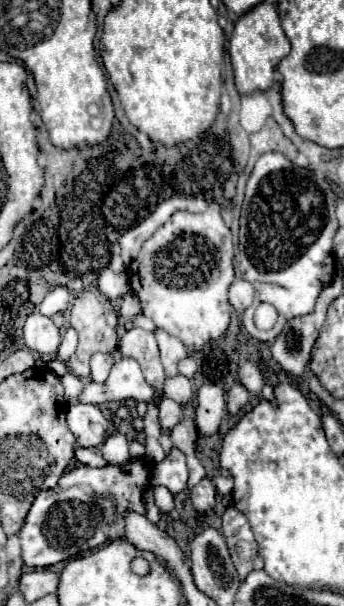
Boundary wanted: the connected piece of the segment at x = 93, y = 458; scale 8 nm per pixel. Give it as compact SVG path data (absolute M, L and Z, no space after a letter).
M75 448L75 458L87 466L105 466L107 462L103 460L99 450L85 450L85 448Z

